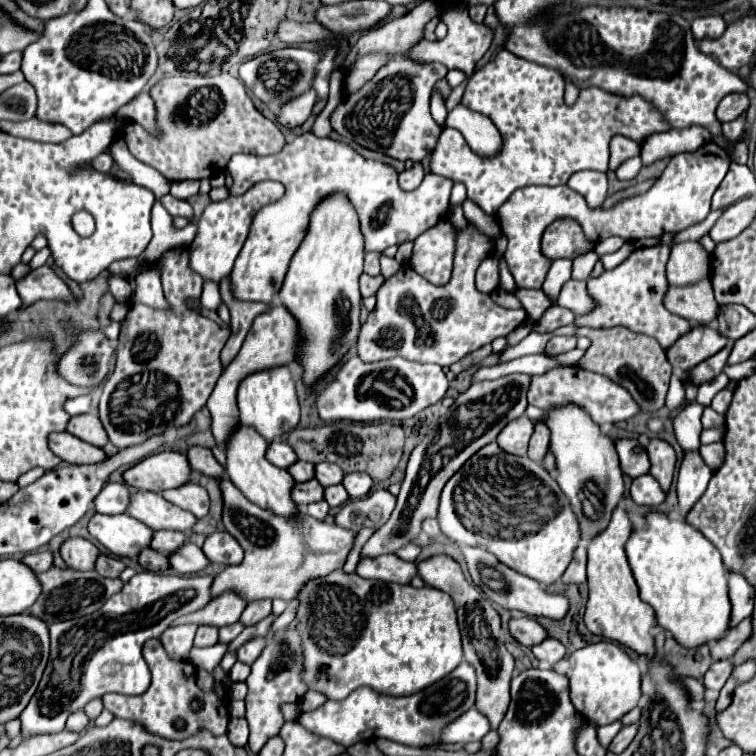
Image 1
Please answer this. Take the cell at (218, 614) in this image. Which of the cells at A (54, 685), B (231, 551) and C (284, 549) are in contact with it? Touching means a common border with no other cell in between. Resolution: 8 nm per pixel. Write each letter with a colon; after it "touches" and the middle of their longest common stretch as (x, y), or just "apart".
A: touches (189, 612)
B: apart
C: touches (232, 592)

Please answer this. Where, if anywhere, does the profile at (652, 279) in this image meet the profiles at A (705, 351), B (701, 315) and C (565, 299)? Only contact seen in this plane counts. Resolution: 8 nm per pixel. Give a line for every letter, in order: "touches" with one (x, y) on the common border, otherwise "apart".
A: touches (679, 337)
B: touches (671, 311)
C: touches (591, 300)

